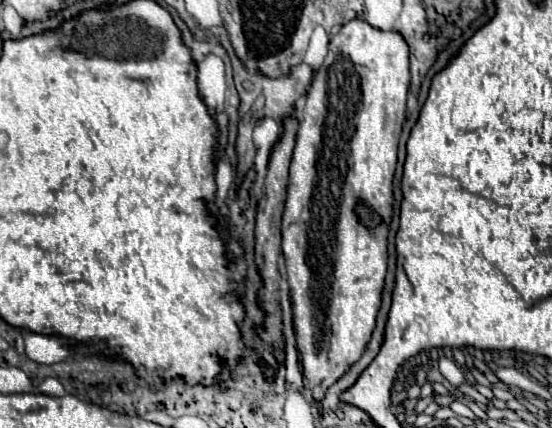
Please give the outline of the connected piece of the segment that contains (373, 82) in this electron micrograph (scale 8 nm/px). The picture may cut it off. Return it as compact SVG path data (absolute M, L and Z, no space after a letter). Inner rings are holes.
M350 19L332 35L328 57L310 83L302 111L304 121L296 137L288 199L282 217L282 249L286 257L296 343L316 405L324 397L324 391L362 357L376 323L386 277L386 239L394 203L392 179L396 171L396 151L406 117L406 95L410 85L408 55L408 43L398 31L382 31L366 25L362 19ZM358 199L366 201L366 205L384 219L380 227L366 229L358 223L354 217L354 205Z

